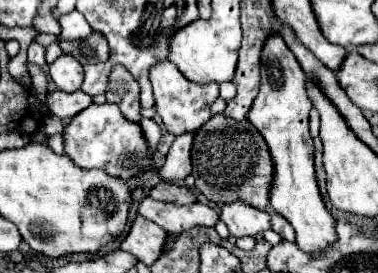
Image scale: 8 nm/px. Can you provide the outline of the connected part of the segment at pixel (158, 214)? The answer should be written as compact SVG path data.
M151 197L141 201L139 213L171 235L181 235L193 227L215 227L219 221L219 213L203 203L193 205L175 205L175 203L161 203Z

